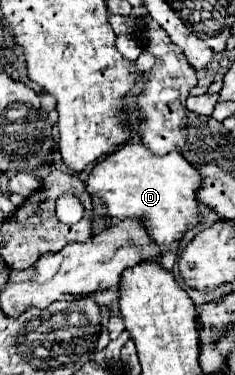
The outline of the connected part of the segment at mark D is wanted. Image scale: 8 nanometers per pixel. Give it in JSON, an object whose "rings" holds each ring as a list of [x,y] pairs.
{"rings":[[[127,142],[119,146],[111,156],[105,156],[93,166],[85,182],[85,190],[89,192],[89,196],[101,200],[105,212],[113,220],[143,220],[151,238],[163,248],[161,266],[165,270],[171,270],[183,234],[199,222],[195,196],[195,192],[199,190],[199,180],[199,172],[179,152],[155,156],[143,144]]]}

